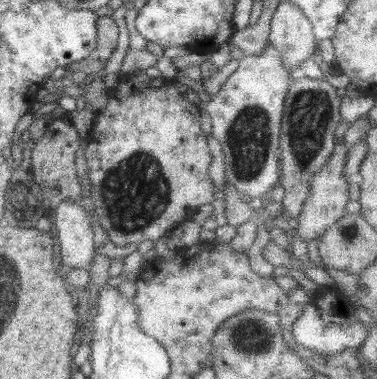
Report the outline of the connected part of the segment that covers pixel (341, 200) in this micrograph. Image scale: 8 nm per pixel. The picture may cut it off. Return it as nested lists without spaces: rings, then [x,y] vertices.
[[[344,140],[337,142],[333,147],[333,154],[327,160],[327,163],[315,174],[312,179],[309,195],[302,207],[302,212],[298,215],[297,221],[293,223],[297,231],[297,236],[301,240],[308,242],[323,235],[323,232],[330,226],[339,221],[346,213],[346,205],[350,200],[348,198],[348,183],[343,176],[343,169],[348,158],[347,147]]]

